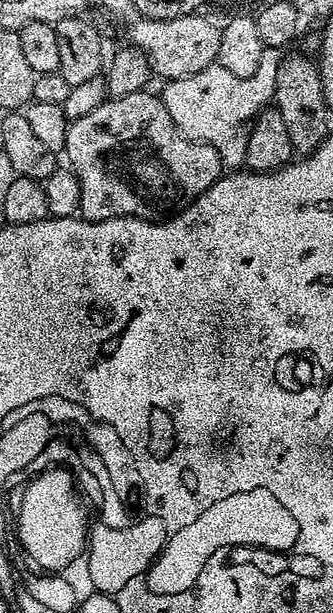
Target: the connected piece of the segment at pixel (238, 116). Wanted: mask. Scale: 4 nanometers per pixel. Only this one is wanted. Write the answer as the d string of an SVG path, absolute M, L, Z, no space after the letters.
M264 53L257 72L247 78L212 64L196 74L162 83L161 97L169 116L173 116L173 124L187 138L209 144L219 153L224 167L239 168L244 165L251 124L260 110L275 97L277 68L281 61L280 55L275 54L278 53Z

